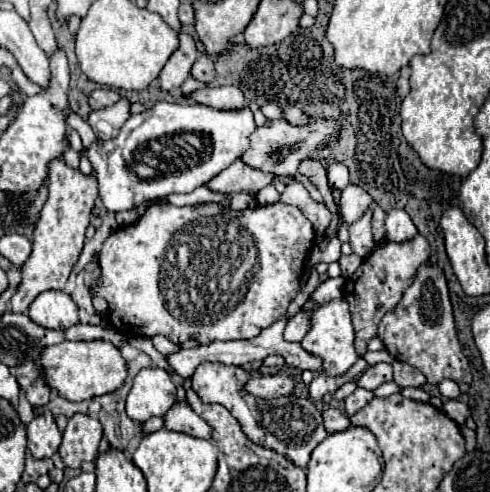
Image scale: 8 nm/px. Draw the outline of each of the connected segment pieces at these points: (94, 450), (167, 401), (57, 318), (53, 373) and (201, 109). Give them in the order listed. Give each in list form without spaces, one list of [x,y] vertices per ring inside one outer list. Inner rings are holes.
[[[74,414],[64,430],[58,454],[68,468],[80,468],[82,462],[92,462],[98,456],[102,426],[88,414]]]
[[[144,368],[134,378],[126,400],[126,414],[134,422],[146,422],[152,416],[164,416],[176,402],[176,386],[162,368]]]
[[[46,290],[34,298],[28,308],[28,316],[44,328],[70,328],[78,324],[78,306],[66,292]]]
[[[90,340],[90,342],[62,342],[56,346],[46,348],[36,364],[44,368],[48,374],[48,384],[50,388],[58,390],[66,400],[72,402],[82,402],[90,400],[94,396],[104,396],[108,392],[118,390],[122,382],[128,376],[128,366],[126,360],[122,358],[120,348],[116,348],[112,342],[106,340]]]
[[[158,102],[150,110],[130,116],[116,138],[94,140],[90,148],[80,150],[80,156],[86,156],[96,172],[98,196],[104,208],[122,212],[144,200],[204,186],[250,148],[248,138],[254,130],[254,114],[248,106],[242,110],[214,110],[196,102]]]

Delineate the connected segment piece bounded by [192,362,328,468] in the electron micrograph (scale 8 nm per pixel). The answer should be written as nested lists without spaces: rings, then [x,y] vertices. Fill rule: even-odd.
[[[202,362],[196,372],[192,374],[192,390],[198,398],[206,404],[222,404],[226,406],[242,424],[244,434],[266,448],[272,448],[286,458],[290,458],[296,466],[306,468],[312,450],[328,436],[322,424],[322,412],[314,406],[310,398],[296,398],[296,396],[282,396],[272,400],[262,400],[246,394],[242,386],[250,380],[250,372],[226,366],[218,362]]]

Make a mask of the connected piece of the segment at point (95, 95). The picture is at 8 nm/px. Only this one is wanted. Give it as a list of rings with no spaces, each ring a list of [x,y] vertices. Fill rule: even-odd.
[[[98,88],[90,94],[88,98],[88,104],[92,110],[102,110],[102,108],[108,108],[112,104],[116,104],[122,96],[116,92],[116,90],[110,90],[110,88]]]

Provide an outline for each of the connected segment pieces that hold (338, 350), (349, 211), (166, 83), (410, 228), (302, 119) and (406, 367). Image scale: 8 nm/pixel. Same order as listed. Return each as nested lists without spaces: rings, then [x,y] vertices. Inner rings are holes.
[[[336,298],[326,304],[318,304],[314,308],[314,312],[310,316],[310,330],[302,338],[302,348],[324,360],[324,364],[326,364],[324,374],[328,374],[328,376],[344,374],[358,360],[356,350],[354,350],[354,328],[352,328],[352,320],[350,320],[350,310],[348,310],[348,302],[344,298]]]
[[[348,184],[340,196],[340,216],[344,218],[344,222],[352,224],[358,218],[362,218],[362,214],[370,208],[370,204],[372,204],[372,198],[366,190],[362,190],[360,186]]]
[[[180,32],[178,40],[180,40],[180,46],[172,52],[166,66],[160,72],[160,86],[162,86],[162,90],[168,90],[168,92],[182,86],[182,82],[190,74],[192,64],[198,58],[198,48],[196,48],[196,42],[190,34]]]
[[[392,210],[386,216],[386,238],[390,242],[406,242],[418,234],[414,222],[404,210]]]
[[[296,106],[284,108],[284,112],[286,112],[286,120],[288,120],[288,122],[294,122],[294,124],[298,124],[298,126],[306,126],[306,122],[310,122],[310,120],[304,116],[304,112],[302,112],[300,108],[296,108]]]
[[[396,360],[394,364],[394,382],[398,384],[398,386],[414,386],[414,388],[420,388],[424,382],[426,382],[426,376],[418,370],[418,368],[414,368],[414,366],[410,366],[410,364],[406,364],[406,362],[400,362],[400,360]]]

